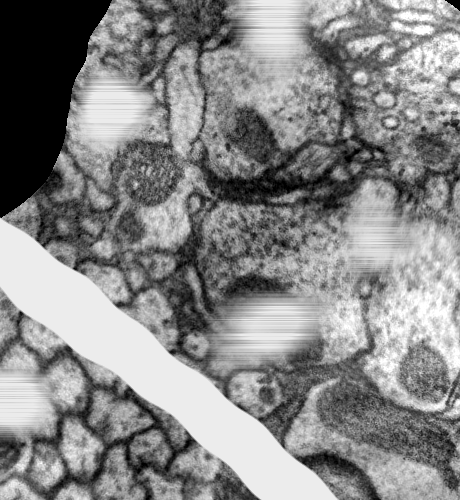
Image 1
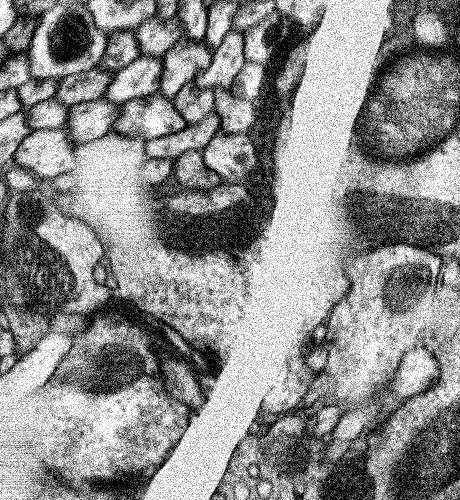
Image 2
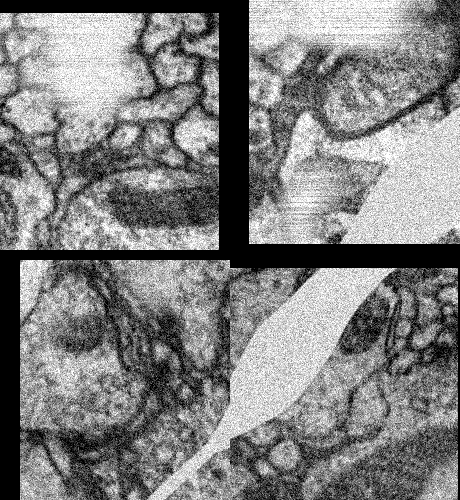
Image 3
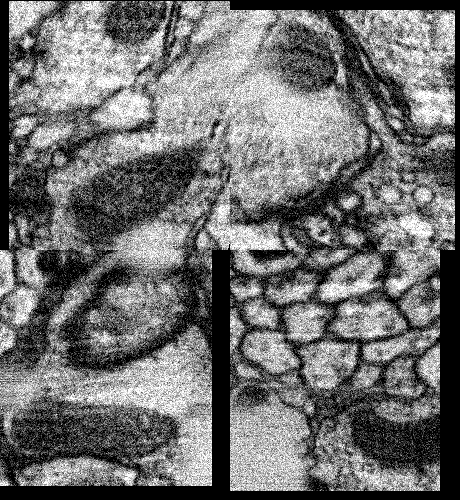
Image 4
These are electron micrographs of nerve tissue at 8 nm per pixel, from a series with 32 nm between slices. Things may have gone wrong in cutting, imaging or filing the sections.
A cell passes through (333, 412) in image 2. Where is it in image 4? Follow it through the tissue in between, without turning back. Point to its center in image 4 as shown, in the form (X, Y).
(22, 127)

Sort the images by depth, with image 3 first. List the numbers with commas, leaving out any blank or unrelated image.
3, 1, 2, 4

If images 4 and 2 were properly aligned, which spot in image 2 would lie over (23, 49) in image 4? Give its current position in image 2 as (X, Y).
(317, 341)

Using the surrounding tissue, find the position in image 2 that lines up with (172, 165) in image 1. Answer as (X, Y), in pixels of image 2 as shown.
(63, 297)

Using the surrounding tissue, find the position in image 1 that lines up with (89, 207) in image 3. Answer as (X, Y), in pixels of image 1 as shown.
(220, 268)

